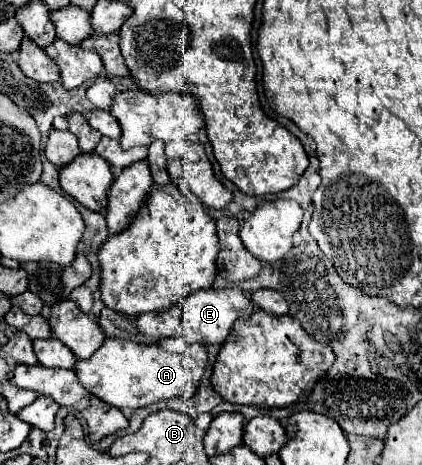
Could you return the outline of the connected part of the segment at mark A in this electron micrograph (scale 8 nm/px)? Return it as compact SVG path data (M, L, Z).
M107 337L89 359L77 359L75 375L79 383L89 393L97 395L101 401L115 405L121 411L131 411L157 403L161 399L171 397L191 399L193 393L197 391L205 365L207 365L207 349L201 343L187 345L185 353L171 353L155 343L145 345L127 339Z

